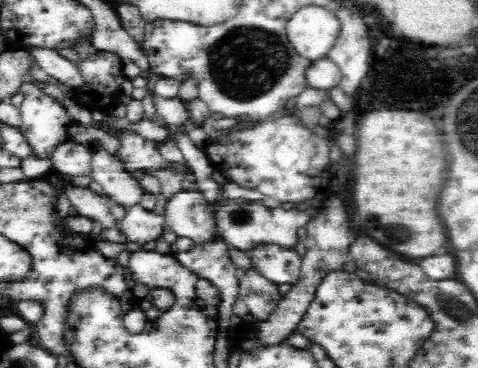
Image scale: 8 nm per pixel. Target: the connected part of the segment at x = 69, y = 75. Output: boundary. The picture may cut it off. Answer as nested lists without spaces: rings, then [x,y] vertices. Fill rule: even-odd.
[[[27,48],[27,52],[35,58],[37,66],[47,72],[49,78],[55,78],[57,82],[69,86],[69,88],[83,88],[85,80],[79,70],[79,64],[63,58],[55,50],[45,50],[45,48]]]

